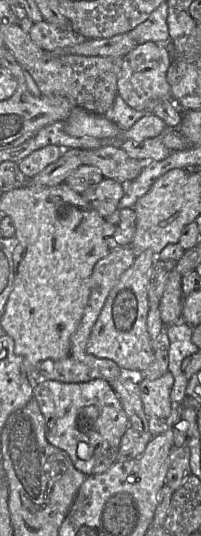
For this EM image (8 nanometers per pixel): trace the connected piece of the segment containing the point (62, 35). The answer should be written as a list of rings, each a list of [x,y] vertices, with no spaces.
[[[45,20],[34,23],[29,36],[36,45],[46,51],[62,50],[86,40],[74,30],[61,29]]]

